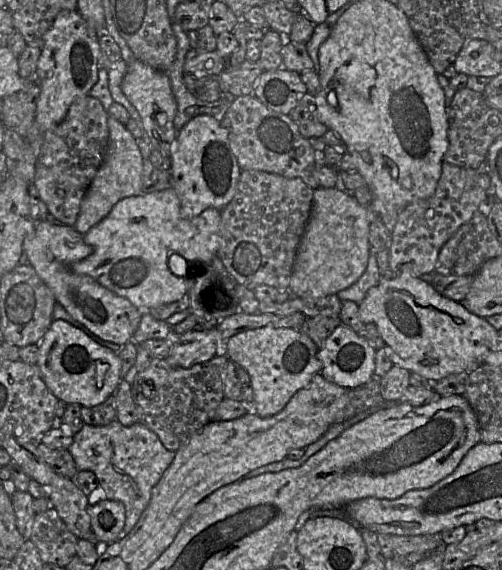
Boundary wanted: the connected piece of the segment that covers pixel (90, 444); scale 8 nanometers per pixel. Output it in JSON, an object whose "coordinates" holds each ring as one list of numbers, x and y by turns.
{"coordinates":[[117,419,101,426,84,424,74,435,68,450,79,471,90,470,95,473,107,499,124,504,125,524,122,535,128,534,134,528,151,499,152,489,176,454,176,451,168,450,145,423,125,426]]}

